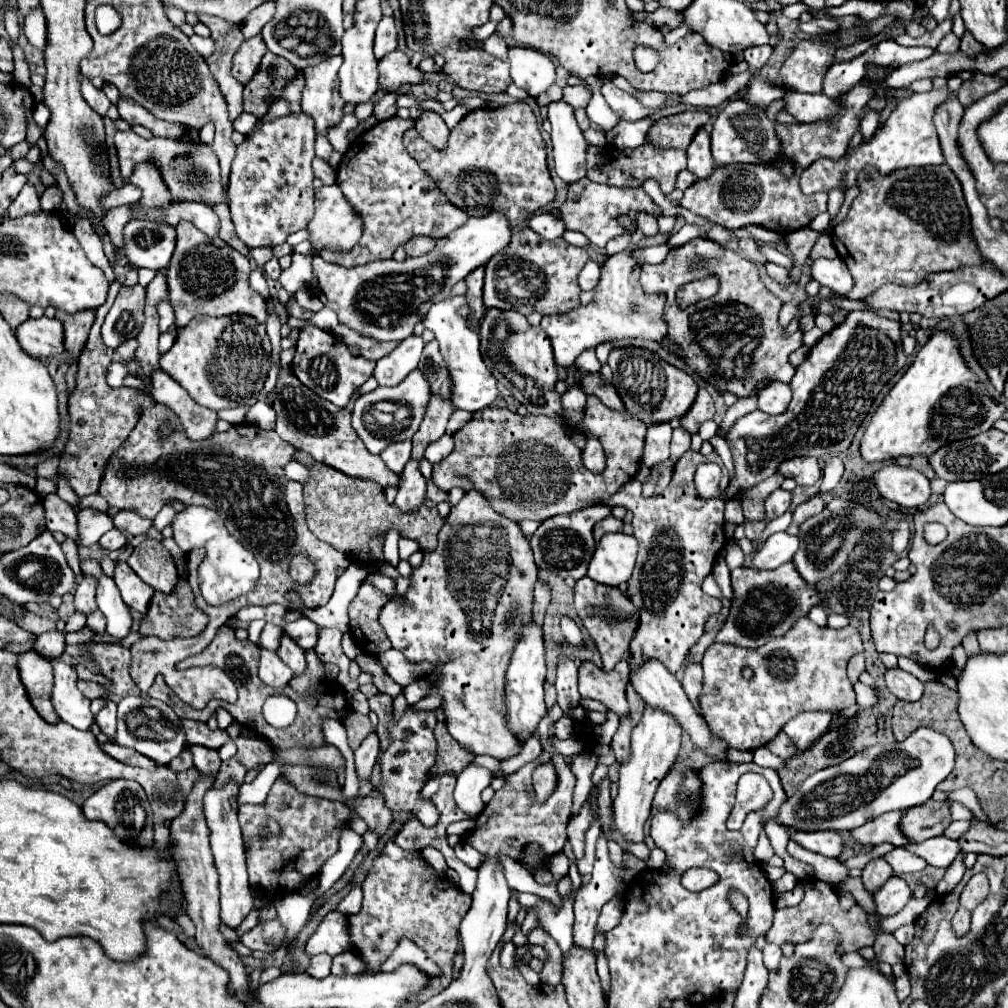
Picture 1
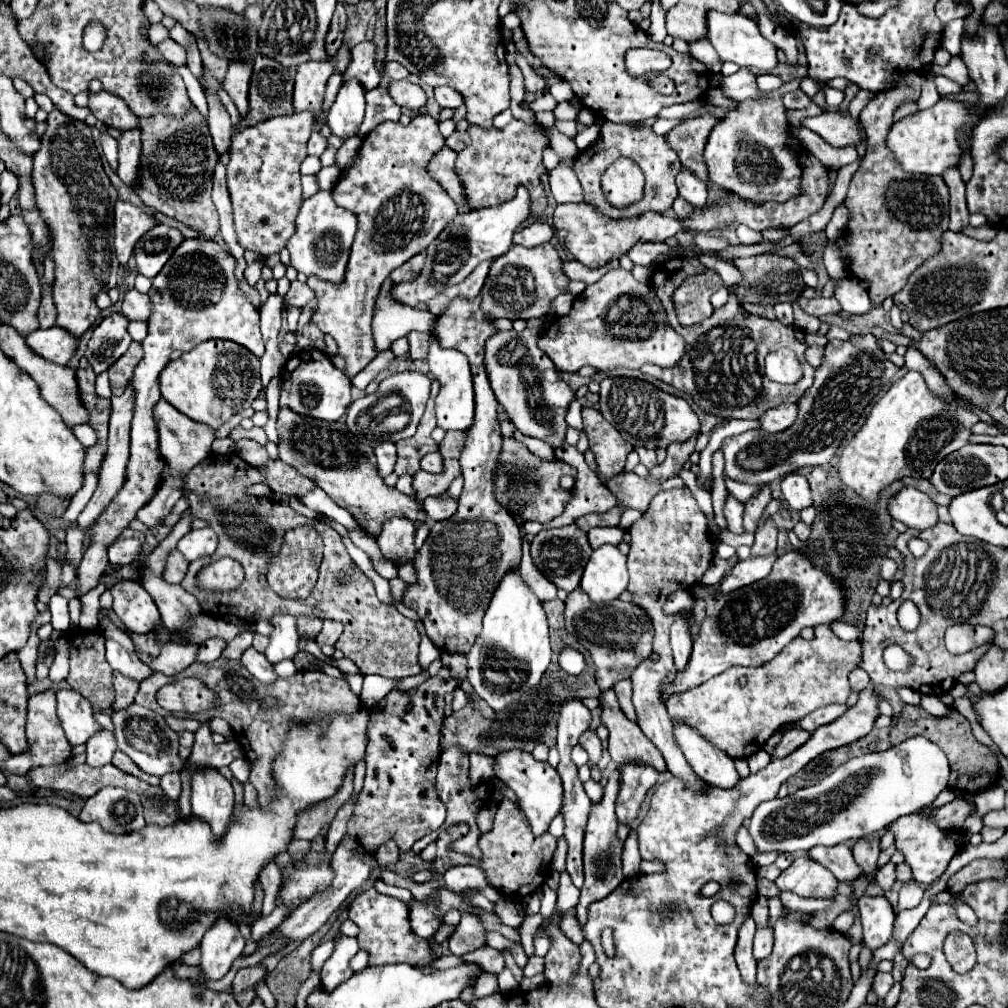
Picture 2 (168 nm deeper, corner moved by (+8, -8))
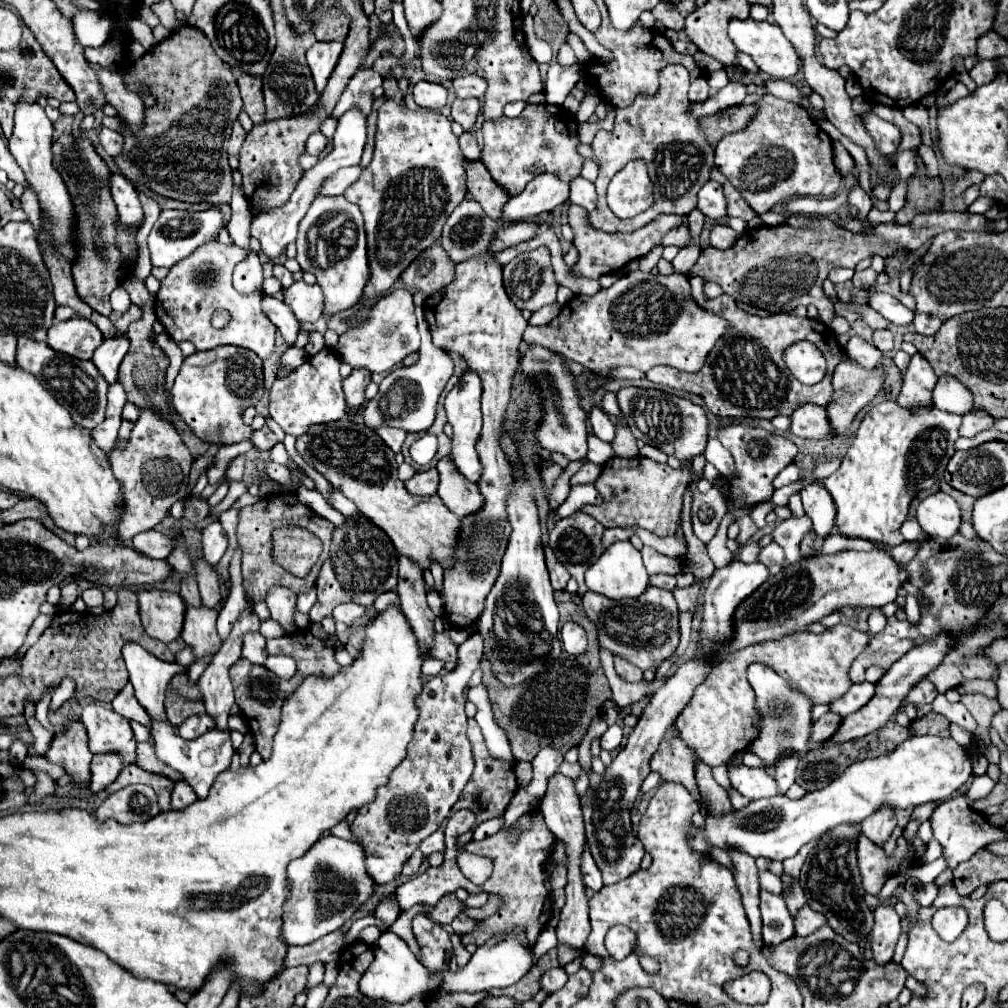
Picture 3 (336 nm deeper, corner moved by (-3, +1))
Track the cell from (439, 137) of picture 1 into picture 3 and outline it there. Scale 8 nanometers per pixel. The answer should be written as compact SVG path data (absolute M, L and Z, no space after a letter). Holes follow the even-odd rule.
M464 158L464 170L468 196L480 202L488 216L500 216L500 208L504 206L504 200L508 200L508 194L490 178L488 170L480 160Z

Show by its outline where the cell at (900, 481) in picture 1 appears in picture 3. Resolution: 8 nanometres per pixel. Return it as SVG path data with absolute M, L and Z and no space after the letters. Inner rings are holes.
M938 490L918 504L916 520L928 536L948 538L960 526L960 508L950 494Z

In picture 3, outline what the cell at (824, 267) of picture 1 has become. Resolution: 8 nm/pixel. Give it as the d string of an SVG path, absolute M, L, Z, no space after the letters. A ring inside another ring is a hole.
M866 290L866 294L868 294L866 302L876 312L880 312L888 322L894 322L898 326L906 326L914 320L914 312L904 308L894 296L890 296L886 292L876 292L876 290Z

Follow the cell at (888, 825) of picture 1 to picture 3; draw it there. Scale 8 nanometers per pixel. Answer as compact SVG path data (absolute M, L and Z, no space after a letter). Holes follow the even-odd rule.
M956 794L944 802L940 802L936 806L936 810L930 816L932 822L932 832L934 838L940 842L942 846L942 856L948 862L948 868L956 868L960 862L966 862L970 856L974 856L980 848L984 848L990 842L996 840L1004 840L1004 832L1000 828L992 828L984 814L970 810L968 802L966 802L966 794Z

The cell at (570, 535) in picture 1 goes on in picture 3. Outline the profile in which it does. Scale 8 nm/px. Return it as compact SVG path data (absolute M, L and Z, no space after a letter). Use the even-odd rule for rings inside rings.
M576 512L574 516L570 518L560 518L556 522L556 526L550 530L548 534L548 546L554 550L556 558L566 566L566 570L570 572L570 576L574 576L578 580L578 594L582 596L588 588L586 588L586 582L584 582L584 572L590 568L592 562L596 562L600 558L600 554L604 552L602 548L602 532L604 532L604 526L598 524L592 516L584 514L584 512Z

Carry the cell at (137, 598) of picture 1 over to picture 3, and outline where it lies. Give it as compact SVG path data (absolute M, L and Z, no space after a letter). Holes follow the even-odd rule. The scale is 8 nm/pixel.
M138 590L140 618L148 636L162 640L164 644L172 642L180 636L180 628L184 622L186 604L176 592L168 590Z

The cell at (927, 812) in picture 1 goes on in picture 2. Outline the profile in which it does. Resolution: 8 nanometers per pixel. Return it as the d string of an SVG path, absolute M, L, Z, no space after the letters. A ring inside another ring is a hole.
M957 797L949 805L935 811L935 823L941 829L961 829L963 821L973 813L973 809L975 809L973 801Z

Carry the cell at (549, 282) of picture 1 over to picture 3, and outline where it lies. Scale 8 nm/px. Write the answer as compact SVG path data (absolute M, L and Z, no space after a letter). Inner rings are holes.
M546 246L518 254L512 262L508 262L502 268L502 274L504 274L506 294L516 304L516 308L520 308L520 310L528 308L530 312L536 312L542 306L556 302L558 282L554 278L554 270L552 270L552 262L550 262L550 250Z

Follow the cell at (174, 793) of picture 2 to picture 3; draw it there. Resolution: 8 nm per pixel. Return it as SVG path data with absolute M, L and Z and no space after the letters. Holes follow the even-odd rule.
M186 780L174 782L174 790L172 790L172 808L174 810L182 810L182 808L190 806L196 800L198 800L198 796L190 788L190 784L186 784Z

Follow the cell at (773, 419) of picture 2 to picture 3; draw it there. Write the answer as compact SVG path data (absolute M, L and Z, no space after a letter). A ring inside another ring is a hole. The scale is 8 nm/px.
M804 404L790 416L790 432L800 438L826 438L830 434L830 424L824 416L824 408L816 404Z

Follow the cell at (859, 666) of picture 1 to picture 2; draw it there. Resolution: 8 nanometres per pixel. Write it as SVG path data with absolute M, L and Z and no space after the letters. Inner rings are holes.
M853 669L851 673L849 673L849 683L851 683L851 689L855 691L855 693L859 693L859 691L863 691L869 683L871 683L871 679L869 679L869 675L863 671L863 669Z

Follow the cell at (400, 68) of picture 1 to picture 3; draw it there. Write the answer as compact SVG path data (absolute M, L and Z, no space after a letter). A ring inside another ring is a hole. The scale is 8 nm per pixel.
M416 82L414 84L414 102L420 108L428 108L428 110L440 110L446 104L448 92L444 86L434 84L434 82Z

